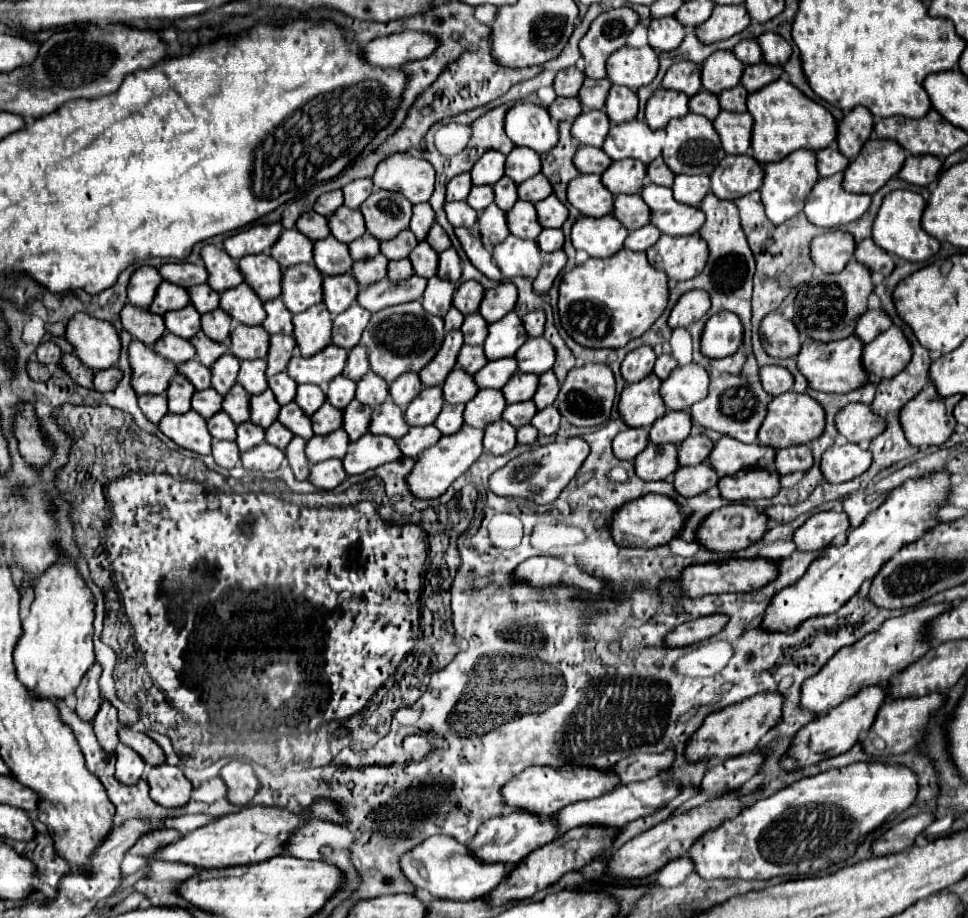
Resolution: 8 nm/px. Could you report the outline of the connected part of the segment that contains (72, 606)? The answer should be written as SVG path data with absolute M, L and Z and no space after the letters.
M60 556L60 562L46 570L46 574L42 574L34 584L34 602L28 616L22 620L24 634L14 650L18 680L26 686L30 696L64 700L68 694L76 692L80 680L94 664L92 622L92 592L78 576L74 564L70 564L66 556Z

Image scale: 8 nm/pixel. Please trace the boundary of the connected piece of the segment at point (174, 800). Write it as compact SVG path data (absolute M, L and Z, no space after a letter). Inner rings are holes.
M156 766L148 776L150 798L164 808L180 808L190 800L192 784L178 766Z

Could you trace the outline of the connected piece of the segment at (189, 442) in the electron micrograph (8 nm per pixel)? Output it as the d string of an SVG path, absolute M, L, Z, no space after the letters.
M194 410L186 414L166 414L160 422L158 428L180 448L186 448L196 454L210 454L212 446L212 436L208 434L206 420L196 414Z

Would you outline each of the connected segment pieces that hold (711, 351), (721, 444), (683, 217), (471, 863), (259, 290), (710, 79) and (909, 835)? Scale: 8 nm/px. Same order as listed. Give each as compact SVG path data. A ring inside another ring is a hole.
M714 314L700 338L700 352L708 358L732 356L742 344L742 324L736 314Z
M722 436L718 442L714 442L712 452L708 454L708 464L716 470L716 474L728 476L736 474L744 468L760 468L760 470L774 470L774 450L770 446L744 444L736 442L734 438Z
M648 182L640 196L650 208L650 224L654 224L660 234L688 236L696 234L704 224L704 214L694 206L676 202L672 198L672 190L666 186Z
M432 836L424 840L420 846L414 846L406 854L402 854L400 870L410 884L428 890L432 898L458 902L484 898L484 894L492 892L508 874L506 866L476 862L476 858L472 858L472 852L464 844L458 844L454 838L448 836Z
M252 254L238 260L238 270L244 276L244 282L256 292L262 302L274 300L280 296L280 264L268 254Z
M714 52L702 64L702 88L718 96L722 90L728 90L740 82L742 70L744 64L736 60L732 52Z
M930 812L912 816L892 828L888 828L876 842L872 842L872 856L886 856L902 852L908 846L914 846L914 838L934 822Z

